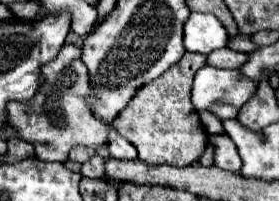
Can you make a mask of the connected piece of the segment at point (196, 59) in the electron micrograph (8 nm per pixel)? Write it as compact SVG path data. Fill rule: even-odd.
M185 52L183 59L173 65L163 77L149 81L139 87L135 97L127 103L127 107L115 117L113 127L119 135L123 135L129 143L135 145L139 159L147 165L171 165L171 167L187 167L205 151L207 137L199 115L191 103L191 87L193 75L197 69L205 67L206 55Z

